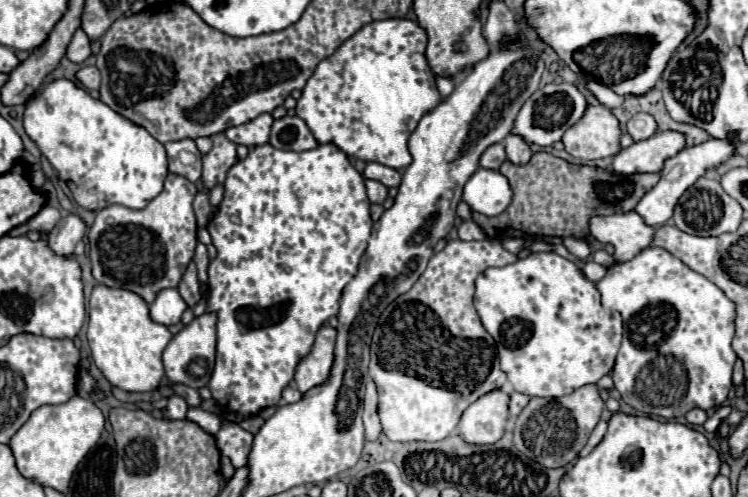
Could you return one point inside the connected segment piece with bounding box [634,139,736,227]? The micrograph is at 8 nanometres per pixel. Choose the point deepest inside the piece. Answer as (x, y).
(680, 172)

